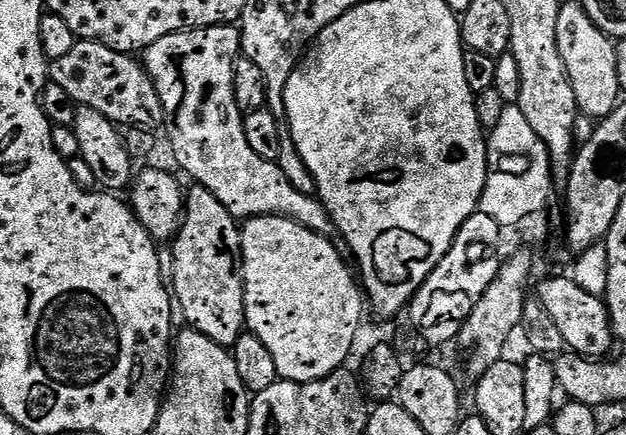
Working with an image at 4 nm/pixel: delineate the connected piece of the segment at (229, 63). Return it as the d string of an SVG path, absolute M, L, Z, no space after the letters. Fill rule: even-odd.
M234 24L165 35L165 39L157 39L157 43L143 50L141 60L157 87L157 95L163 104L164 114L169 118L169 125L171 121L171 145L175 148L175 161L195 180L192 182L196 186L217 195L221 204L237 219L288 217L328 239L336 236L335 223L318 196L297 191L278 163L261 159L261 155L249 147L243 122L245 114L235 98L235 69L241 60L241 33Z

